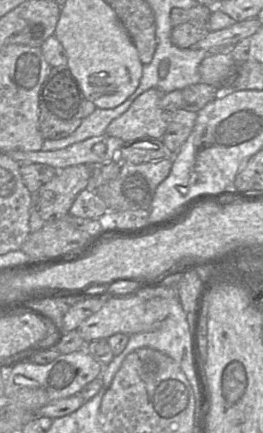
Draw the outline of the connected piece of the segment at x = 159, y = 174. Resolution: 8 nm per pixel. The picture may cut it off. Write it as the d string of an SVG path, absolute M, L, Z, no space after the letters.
M172 156L141 164L121 162L119 175L96 188L95 192L106 203L110 214L128 210L149 210L157 186L168 177L172 165Z

